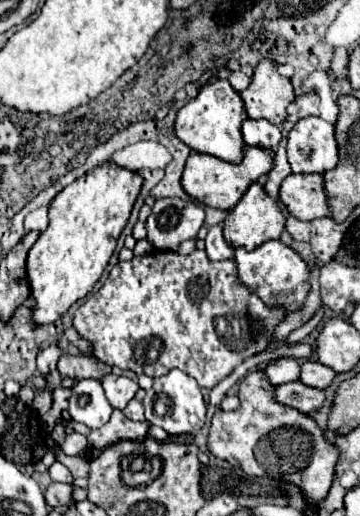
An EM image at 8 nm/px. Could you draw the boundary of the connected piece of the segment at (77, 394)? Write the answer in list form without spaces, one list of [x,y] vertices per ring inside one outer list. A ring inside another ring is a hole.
[[[82,379],[72,387],[68,413],[74,421],[84,423],[90,429],[102,427],[112,413],[110,403],[104,397],[102,383],[96,379]]]

